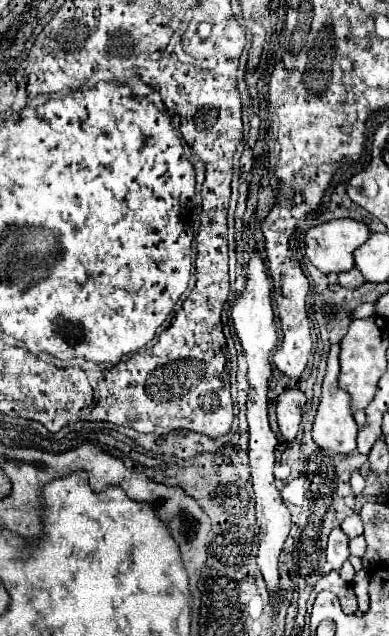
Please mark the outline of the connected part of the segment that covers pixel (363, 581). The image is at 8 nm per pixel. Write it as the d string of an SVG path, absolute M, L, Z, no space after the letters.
M357 571L357 573L355 573L355 579L353 579L353 589L355 589L355 593L357 593L359 611L365 611L365 609L369 607L367 587L369 587L369 573L367 573L367 571Z

